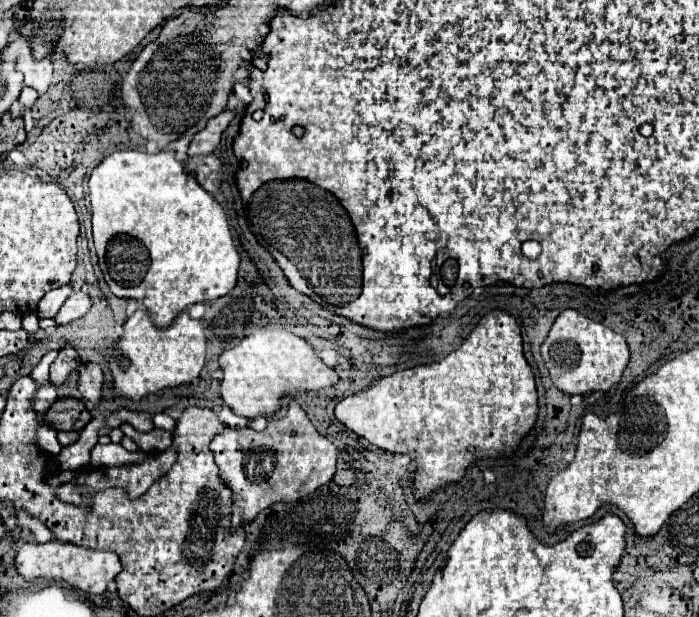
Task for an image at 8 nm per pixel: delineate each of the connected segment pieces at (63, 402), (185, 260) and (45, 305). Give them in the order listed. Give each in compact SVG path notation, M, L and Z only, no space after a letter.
M58 397L56 403L46 411L44 419L56 431L74 431L84 429L92 415L82 401L72 397Z
M126 149L108 155L94 167L88 181L94 249L104 279L116 297L140 301L154 315L158 327L168 327L192 303L206 303L230 293L240 267L240 255L234 247L222 205L184 167L174 151L144 153Z
M72 283L48 291L48 293L42 297L42 301L38 303L38 317L40 319L56 317L58 309L64 305L64 301L68 299L70 293L72 293Z

